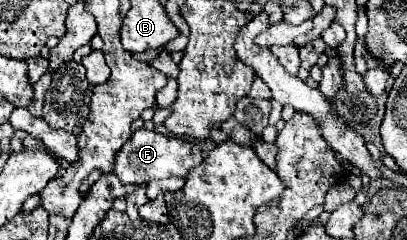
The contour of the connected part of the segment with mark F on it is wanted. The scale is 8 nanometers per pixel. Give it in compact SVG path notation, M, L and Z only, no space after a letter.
M140 128L136 134L128 138L124 148L116 154L114 174L124 180L124 184L148 184L150 180L170 178L170 176L186 176L194 166L202 162L202 150L192 140L176 140L172 136L164 136L146 128Z

